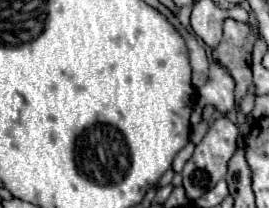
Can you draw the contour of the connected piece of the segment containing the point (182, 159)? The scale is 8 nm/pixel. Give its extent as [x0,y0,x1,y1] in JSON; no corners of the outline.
[172,143,194,173]

